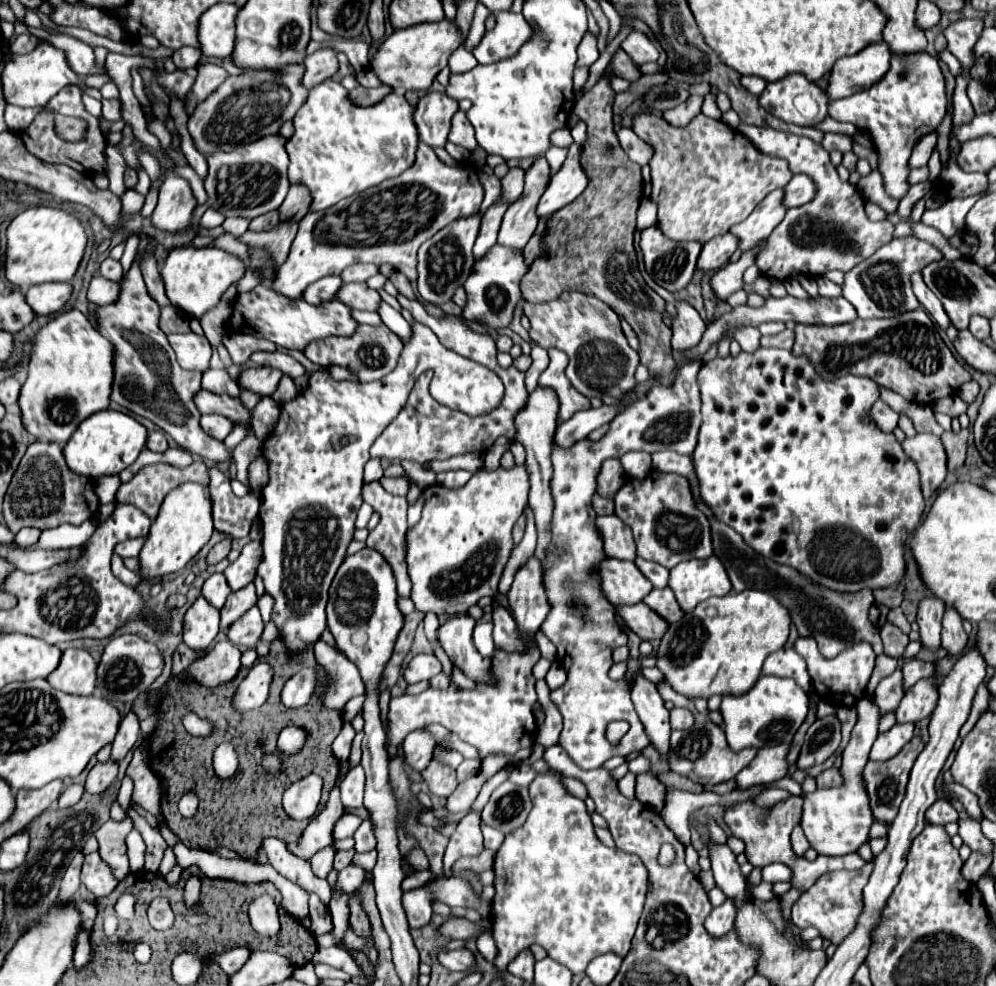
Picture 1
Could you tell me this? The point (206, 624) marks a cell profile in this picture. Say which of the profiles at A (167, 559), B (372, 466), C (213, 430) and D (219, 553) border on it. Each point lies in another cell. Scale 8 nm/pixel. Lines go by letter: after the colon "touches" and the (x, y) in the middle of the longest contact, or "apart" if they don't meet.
A: apart
B: apart
C: apart
D: apart

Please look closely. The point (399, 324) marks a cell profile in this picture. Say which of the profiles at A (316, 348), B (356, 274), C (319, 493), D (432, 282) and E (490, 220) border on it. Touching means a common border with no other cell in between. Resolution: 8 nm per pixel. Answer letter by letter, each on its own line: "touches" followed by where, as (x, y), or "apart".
A: touches (394, 333)
B: apart
C: touches (410, 336)
D: apart
E: apart

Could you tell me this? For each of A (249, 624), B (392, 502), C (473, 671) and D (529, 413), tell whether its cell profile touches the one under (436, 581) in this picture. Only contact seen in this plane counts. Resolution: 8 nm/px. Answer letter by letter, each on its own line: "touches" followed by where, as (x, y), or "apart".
A: apart
B: touches (406, 564)
C: touches (455, 614)
D: touches (529, 483)

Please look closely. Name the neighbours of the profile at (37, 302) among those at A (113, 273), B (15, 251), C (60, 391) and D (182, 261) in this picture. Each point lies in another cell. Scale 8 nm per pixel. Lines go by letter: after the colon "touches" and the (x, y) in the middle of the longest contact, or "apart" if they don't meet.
A: apart
B: touches (48, 282)
C: touches (56, 313)
D: apart

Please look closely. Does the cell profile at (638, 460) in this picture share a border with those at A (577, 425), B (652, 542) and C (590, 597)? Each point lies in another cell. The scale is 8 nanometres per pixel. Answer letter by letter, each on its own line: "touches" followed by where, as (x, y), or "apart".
A: apart
B: touches (639, 477)
C: touches (636, 450)

